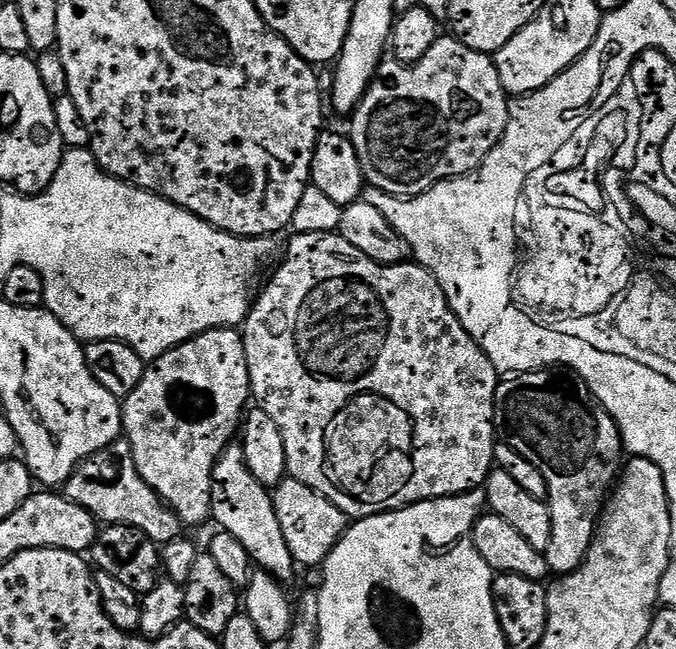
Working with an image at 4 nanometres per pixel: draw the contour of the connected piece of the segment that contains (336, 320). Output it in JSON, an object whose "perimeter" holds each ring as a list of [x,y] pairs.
{"perimeter":[[[302,233],[293,235],[293,240],[288,244],[288,253],[284,256],[284,261],[280,264],[280,269],[276,272],[276,277],[272,280],[272,285],[265,290],[264,293],[255,297],[254,303],[248,313],[248,319],[242,325],[242,335],[244,338],[244,349],[246,350],[246,362],[250,370],[250,382],[252,383],[252,396],[255,403],[266,414],[270,414],[270,418],[274,418],[274,422],[278,426],[278,430],[282,430],[282,442],[286,442],[286,462],[288,463],[288,476],[293,480],[302,482],[306,486],[310,486],[316,492],[319,488],[324,488],[324,496],[330,502],[335,504],[344,504],[344,496],[336,496],[336,488],[332,488],[332,484],[328,484],[328,480],[324,480],[324,472],[320,472],[320,456],[324,456],[324,424],[328,424],[328,416],[332,416],[332,412],[340,412],[344,406],[344,400],[348,400],[348,396],[352,396],[352,392],[360,392],[360,388],[376,388],[376,394],[384,392],[384,399],[392,396],[392,402],[398,402],[405,406],[414,407],[414,423],[416,426],[416,449],[420,451],[420,456],[416,456],[416,480],[420,480],[420,476],[424,476],[424,480],[432,480],[432,488],[436,488],[436,492],[440,492],[443,496],[462,496],[466,492],[479,489],[484,481],[488,479],[489,472],[494,467],[496,458],[496,446],[498,443],[498,429],[496,426],[496,385],[498,383],[498,373],[495,366],[490,362],[490,358],[486,358],[486,354],[478,346],[478,342],[474,342],[474,338],[470,338],[470,334],[462,326],[462,322],[454,314],[454,310],[450,306],[450,302],[446,298],[446,294],[442,290],[442,286],[438,282],[438,278],[429,268],[424,268],[421,264],[415,262],[401,262],[399,264],[379,264],[370,258],[366,258],[366,254],[362,254],[362,250],[354,250],[354,246],[350,246],[350,242],[346,242],[346,238],[342,238],[339,234],[328,233]]]}

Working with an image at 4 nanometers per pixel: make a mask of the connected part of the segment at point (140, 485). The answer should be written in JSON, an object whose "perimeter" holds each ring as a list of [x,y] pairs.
{"perimeter":[[[123,438],[83,460],[62,486],[62,494],[85,508],[97,521],[105,525],[134,526],[161,546],[182,532],[182,523],[175,510],[164,503],[162,497],[142,478],[142,474],[138,474],[132,447]]]}

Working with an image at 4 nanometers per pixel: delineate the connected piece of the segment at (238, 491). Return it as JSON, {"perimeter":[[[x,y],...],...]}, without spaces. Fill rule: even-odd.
{"perimeter":[[[233,442],[220,454],[220,461],[214,466],[212,475],[212,515],[223,531],[234,534],[242,546],[246,546],[246,554],[250,554],[253,565],[257,569],[269,572],[281,582],[288,582],[294,569],[294,561],[290,554],[290,546],[286,546],[286,538],[282,534],[282,526],[278,526],[278,514],[274,510],[272,492],[265,488],[254,474],[250,474],[250,466],[244,461],[244,449]]]}

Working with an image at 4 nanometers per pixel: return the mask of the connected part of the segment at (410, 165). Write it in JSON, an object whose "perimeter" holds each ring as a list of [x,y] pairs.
{"perimeter":[[[451,34],[441,35],[440,39],[434,42],[434,46],[430,46],[430,50],[426,50],[426,54],[422,54],[422,58],[413,64],[402,64],[395,58],[385,59],[377,68],[376,77],[372,79],[372,85],[366,90],[366,94],[356,107],[356,111],[350,116],[350,120],[352,120],[352,129],[350,129],[352,145],[354,150],[358,150],[358,158],[362,162],[365,181],[371,187],[382,190],[386,194],[407,198],[420,196],[443,180],[453,180],[455,176],[470,174],[474,169],[481,168],[485,158],[490,154],[490,150],[494,150],[494,146],[498,146],[498,142],[508,125],[509,103],[510,97],[502,86],[502,78],[498,78],[495,59],[489,53],[470,50],[470,46],[466,46]]]}

